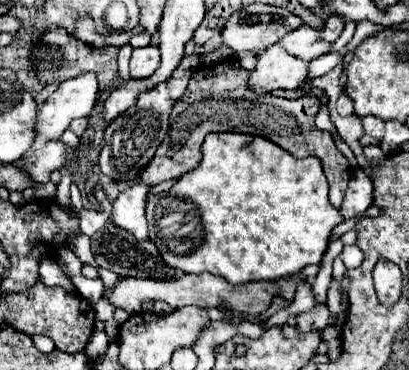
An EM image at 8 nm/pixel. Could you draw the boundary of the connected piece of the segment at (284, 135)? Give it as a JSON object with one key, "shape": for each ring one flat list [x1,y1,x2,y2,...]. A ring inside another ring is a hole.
{"shape":[[228,60,228,64,214,64,210,66,208,74,196,74,190,80,184,96,174,104,170,114,170,132,166,134,152,162,146,166,146,178,142,178,142,182,160,184,194,170,202,160,204,136,210,132,244,132,262,136,288,150,296,158,316,156,322,162,330,184,330,202,340,208,344,190,350,180,350,164,346,156,336,148,332,136,314,126,314,118,320,110,320,100,316,96,288,100,276,98,272,94,254,94,250,86,246,86,246,78,248,70,244,70,238,60]]}

